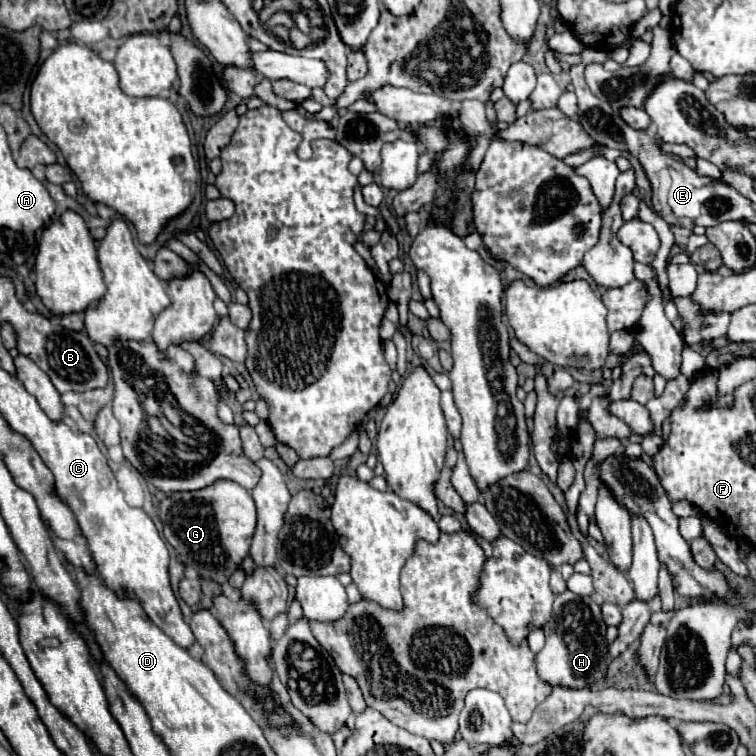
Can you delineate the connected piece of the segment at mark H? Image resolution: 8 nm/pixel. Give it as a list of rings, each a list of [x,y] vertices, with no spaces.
[[[563,591],[555,597],[553,617],[545,625],[545,647],[537,653],[537,671],[543,683],[551,683],[551,687],[571,687],[585,689],[607,679],[607,625],[601,617],[601,607],[591,597],[575,595],[573,591]]]

